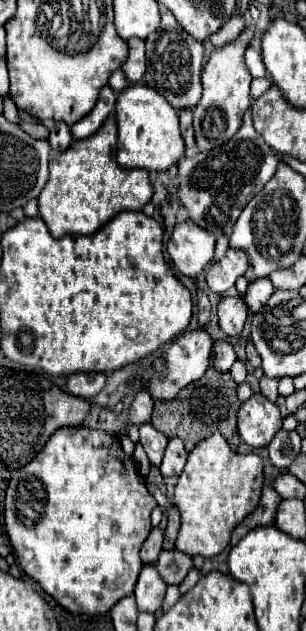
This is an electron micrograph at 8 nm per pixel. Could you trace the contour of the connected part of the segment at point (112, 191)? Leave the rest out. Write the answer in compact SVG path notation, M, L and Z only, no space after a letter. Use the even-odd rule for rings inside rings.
M109 116L93 136L73 140L69 150L57 154L49 162L49 180L39 194L39 216L45 220L55 238L65 234L93 234L105 226L115 214L133 210L139 212L153 196L147 170L121 168L115 160L117 120Z

